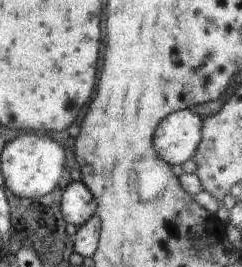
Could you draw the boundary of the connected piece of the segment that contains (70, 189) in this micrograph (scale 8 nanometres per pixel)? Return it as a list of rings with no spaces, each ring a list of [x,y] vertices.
[[[69,181],[66,185],[60,203],[62,217],[73,226],[83,226],[95,214],[94,193],[83,181]]]

